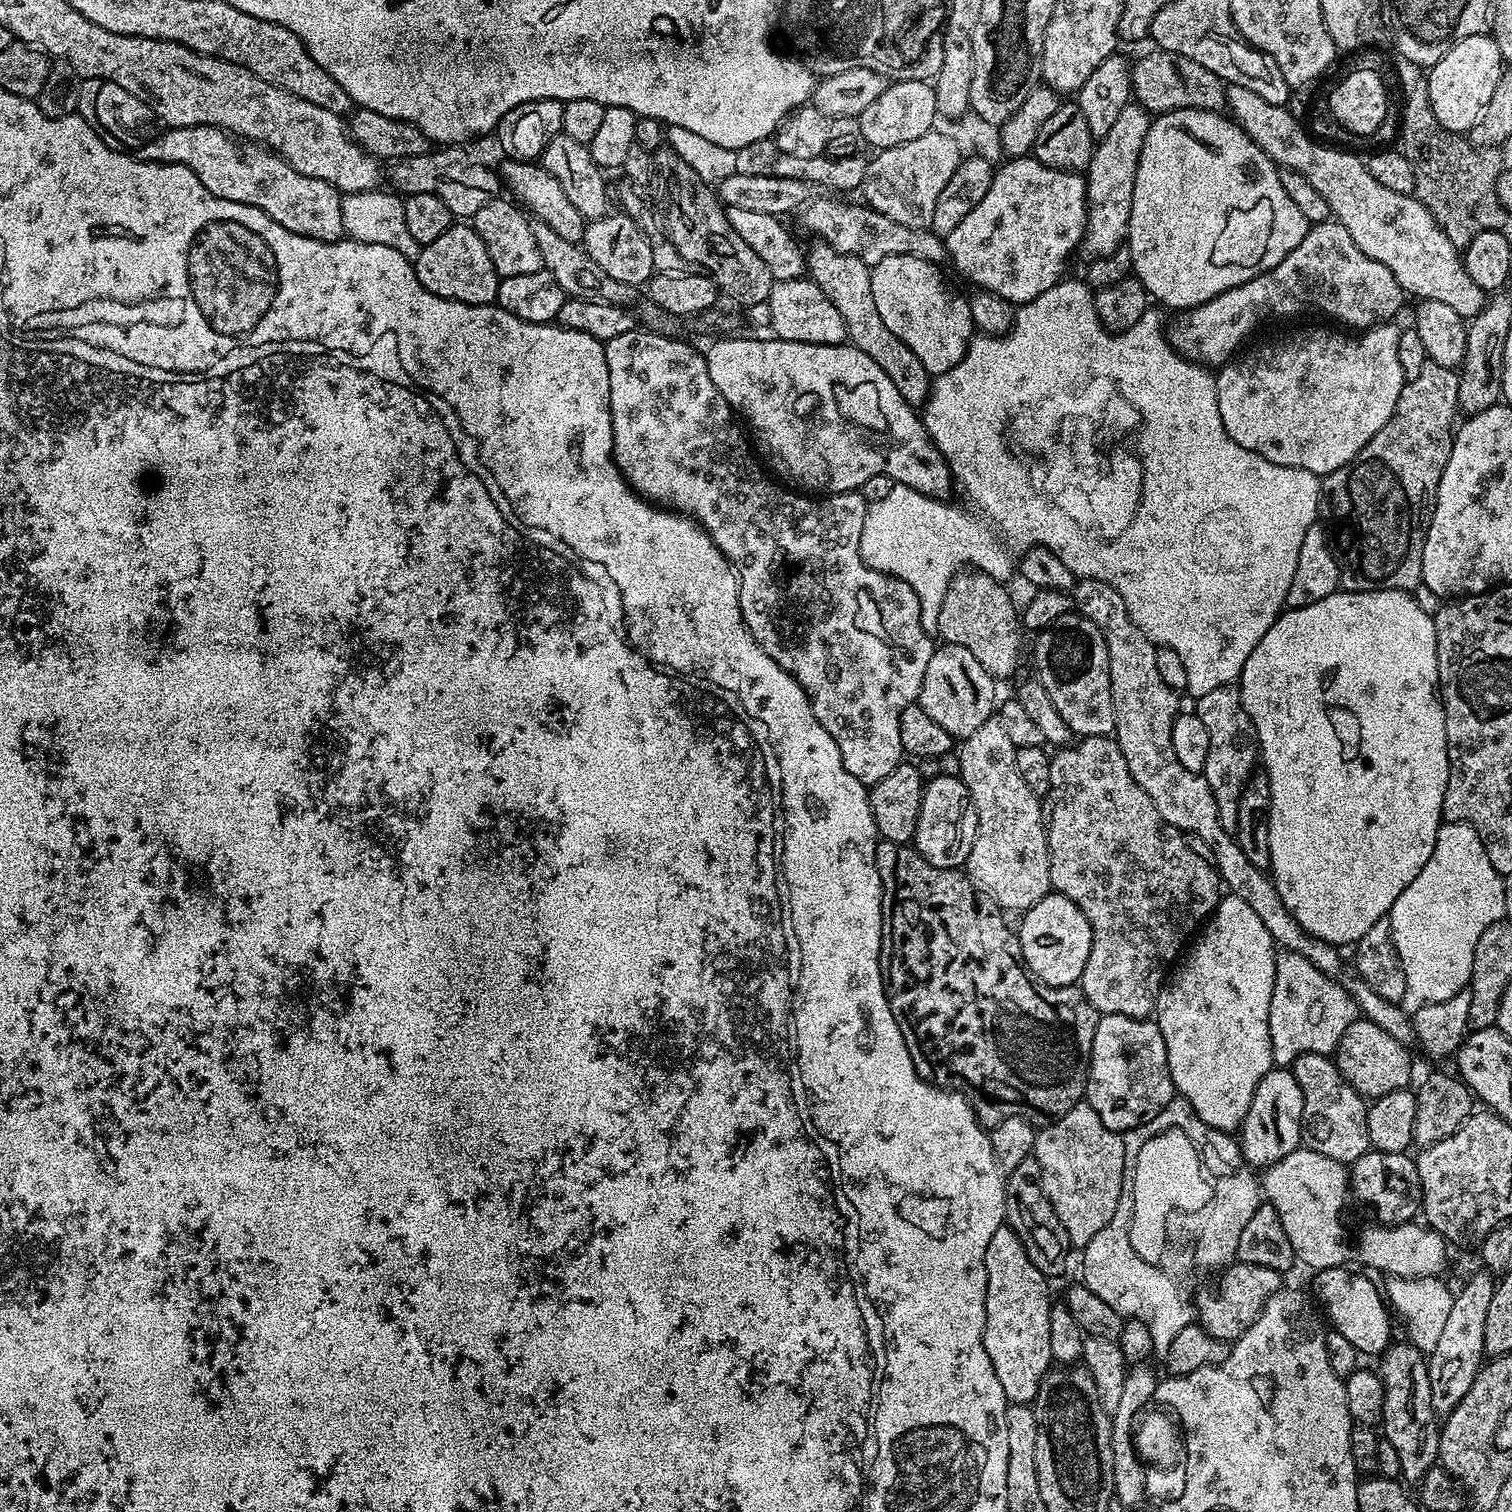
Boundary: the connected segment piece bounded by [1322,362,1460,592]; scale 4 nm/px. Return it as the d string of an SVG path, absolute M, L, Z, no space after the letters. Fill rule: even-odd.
M1427 362L1422 366L1422 372L1418 375L1418 378L1414 378L1413 381L1407 382L1404 388L1400 392L1398 398L1398 406L1394 406L1394 414L1390 418L1390 422L1386 422L1386 426L1382 426L1382 430L1378 430L1378 434L1374 434L1374 438L1370 438L1370 442L1366 442L1366 446L1362 446L1362 450L1358 453L1350 463L1346 466L1342 466L1338 470L1334 470L1328 476L1323 477L1322 480L1322 500L1326 505L1326 512L1328 508L1328 516L1332 519L1332 528L1330 527L1330 536L1334 541L1335 551L1338 553L1338 559L1340 561L1340 588L1345 592L1369 592L1370 590L1402 590L1407 592L1409 590L1415 590L1421 587L1422 581L1420 575L1422 574L1422 550L1424 549L1424 543L1428 537L1428 523L1432 520L1432 510L1436 507L1436 491L1440 485L1440 479L1442 478L1442 470L1446 470L1446 462L1450 458L1450 450L1452 449L1452 442L1454 439L1454 425L1457 423L1456 416L1458 417L1458 409L1460 403L1458 402L1458 386L1460 385L1460 377L1457 369L1447 368L1446 366L1438 366L1437 364Z

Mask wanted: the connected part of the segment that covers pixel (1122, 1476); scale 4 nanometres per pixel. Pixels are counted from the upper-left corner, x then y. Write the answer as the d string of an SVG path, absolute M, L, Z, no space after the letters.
M1147 1363L1133 1364L1129 1367L1126 1382L1122 1382L1122 1395L1118 1402L1118 1410L1114 1410L1110 1414L1112 1418L1110 1454L1114 1454L1115 1499L1121 1500L1125 1509L1128 1510L1132 1510L1135 1504L1145 1502L1148 1491L1148 1474L1139 1452L1136 1451L1136 1438L1134 1435L1140 1411L1150 1402L1158 1383L1158 1376L1155 1376L1148 1367Z

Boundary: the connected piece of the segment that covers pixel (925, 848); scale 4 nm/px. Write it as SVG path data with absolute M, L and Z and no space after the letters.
M959 775L936 776L924 785L922 802L918 810L918 826L914 830L914 847L917 852L939 868L960 868L967 865L972 849L972 832L964 829L964 815L970 812L968 787Z

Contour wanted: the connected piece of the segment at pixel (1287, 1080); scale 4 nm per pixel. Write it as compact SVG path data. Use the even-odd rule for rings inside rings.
M1273 1067L1262 1078L1262 1082L1258 1082L1254 1098L1250 1098L1250 1110L1246 1110L1246 1118L1238 1129L1238 1143L1244 1161L1253 1169L1263 1170L1301 1147L1301 1118L1302 1090L1294 1074L1287 1068Z

